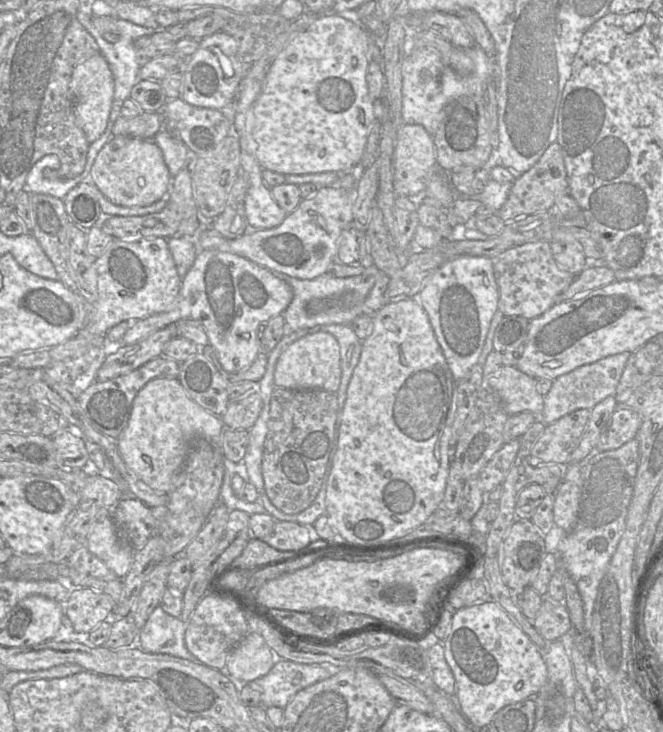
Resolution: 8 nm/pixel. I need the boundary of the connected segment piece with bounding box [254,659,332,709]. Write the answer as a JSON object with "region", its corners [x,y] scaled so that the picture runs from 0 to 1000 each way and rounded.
{"region":[[[418,900],[407,918],[385,929],[383,934],[392,940],[397,967],[415,964],[428,969],[451,944],[498,923],[483,907]]]}

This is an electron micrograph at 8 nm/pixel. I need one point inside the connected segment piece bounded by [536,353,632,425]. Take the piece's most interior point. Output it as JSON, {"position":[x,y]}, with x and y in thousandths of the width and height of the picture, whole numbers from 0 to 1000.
{"position":[879,530]}

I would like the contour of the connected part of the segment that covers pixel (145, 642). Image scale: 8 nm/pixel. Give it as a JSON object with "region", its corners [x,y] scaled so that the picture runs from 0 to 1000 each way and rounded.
{"region":[[[238,828],[210,862],[205,881],[222,892],[252,893],[293,906],[303,906],[282,887],[278,867],[279,851],[252,839]]]}

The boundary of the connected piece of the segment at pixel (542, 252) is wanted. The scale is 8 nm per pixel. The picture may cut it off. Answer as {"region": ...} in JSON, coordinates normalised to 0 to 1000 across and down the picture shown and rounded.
{"region":[[[824,329],[787,333],[745,350],[741,355],[753,398],[751,425],[762,432],[787,432],[796,437],[816,432],[840,413],[842,404],[869,380],[869,376],[840,361],[831,335]]]}

